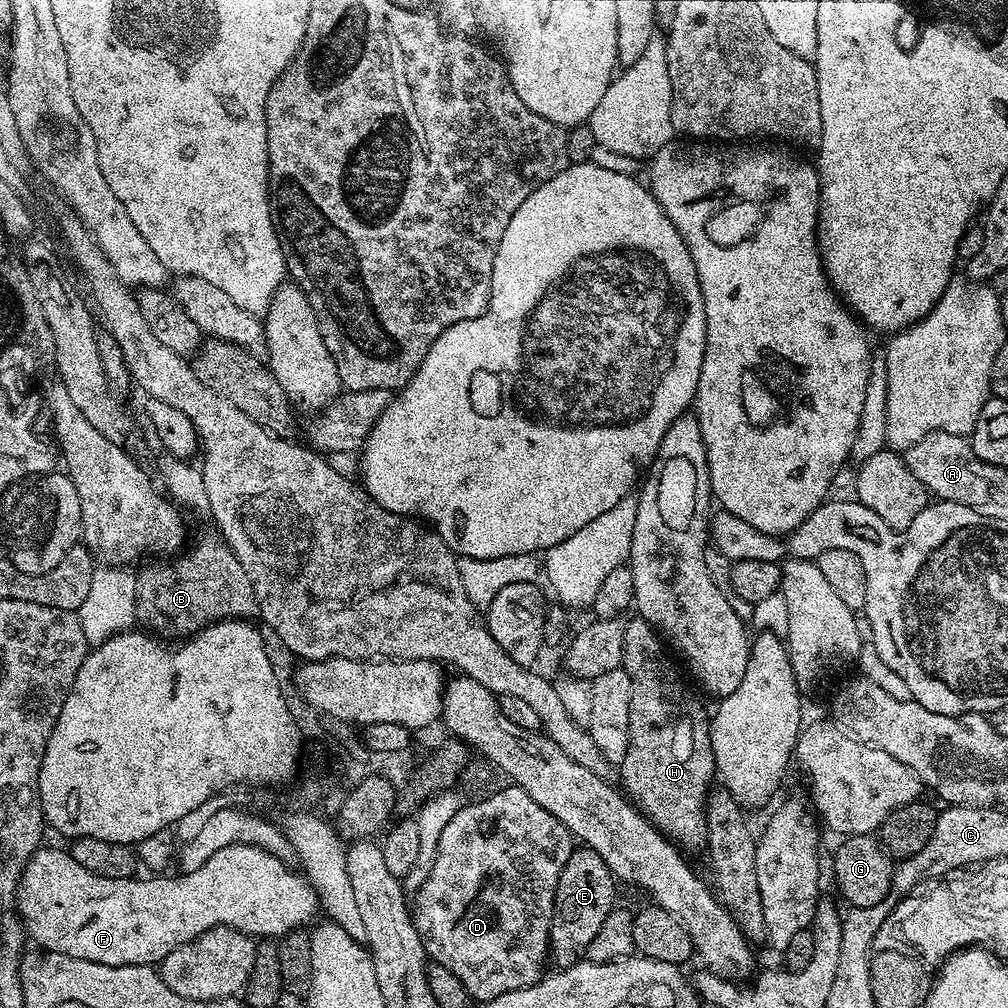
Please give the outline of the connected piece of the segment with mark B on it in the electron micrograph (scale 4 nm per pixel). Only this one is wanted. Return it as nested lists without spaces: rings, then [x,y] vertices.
[[[212,532],[198,533],[192,548],[190,544],[175,558],[156,562],[160,564],[145,563],[145,568],[136,572],[136,619],[141,629],[176,642],[195,636],[220,620],[252,622],[259,617],[260,607],[258,598],[254,598],[250,574],[246,574],[227,542]]]

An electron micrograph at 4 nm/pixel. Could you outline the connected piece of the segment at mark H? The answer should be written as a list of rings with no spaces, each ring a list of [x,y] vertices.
[[[639,618],[630,619],[624,626],[624,637],[622,638],[622,654],[624,655],[624,663],[622,667],[626,670],[626,674],[632,683],[630,690],[630,734],[628,735],[628,745],[626,746],[626,758],[618,766],[620,772],[619,783],[622,785],[623,791],[626,793],[627,799],[638,809],[641,816],[645,817],[653,827],[657,828],[672,842],[681,849],[700,848],[703,849],[708,842],[708,831],[706,830],[706,814],[704,813],[704,805],[706,797],[713,787],[714,781],[717,779],[716,763],[714,762],[714,754],[712,753],[712,743],[710,742],[710,712],[704,709],[704,704],[688,689],[688,684],[684,680],[680,680],[680,672],[674,665],[668,661],[669,649],[666,647],[665,641],[659,632],[652,625]]]

